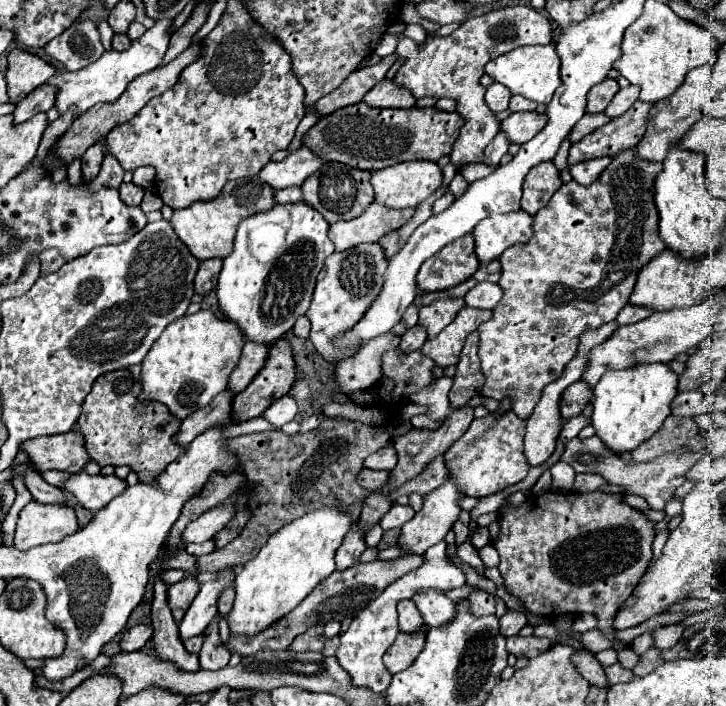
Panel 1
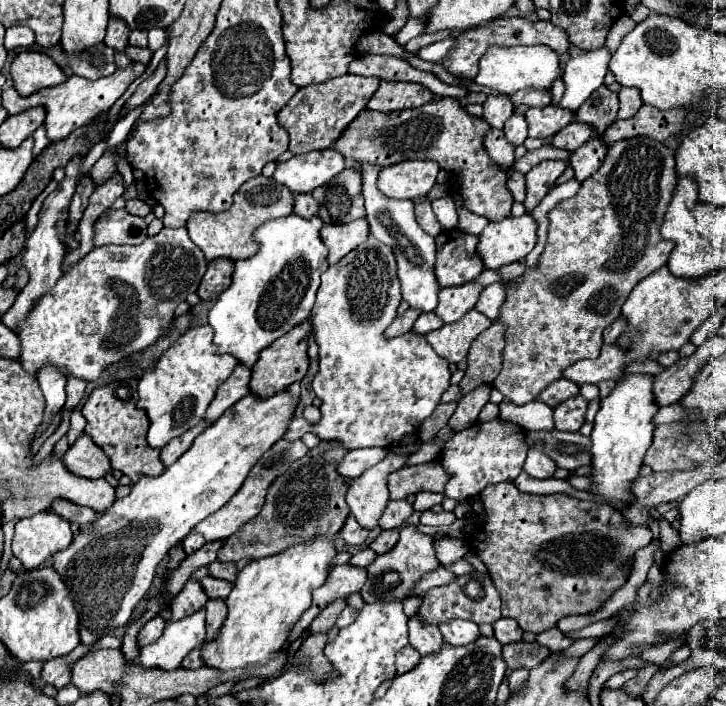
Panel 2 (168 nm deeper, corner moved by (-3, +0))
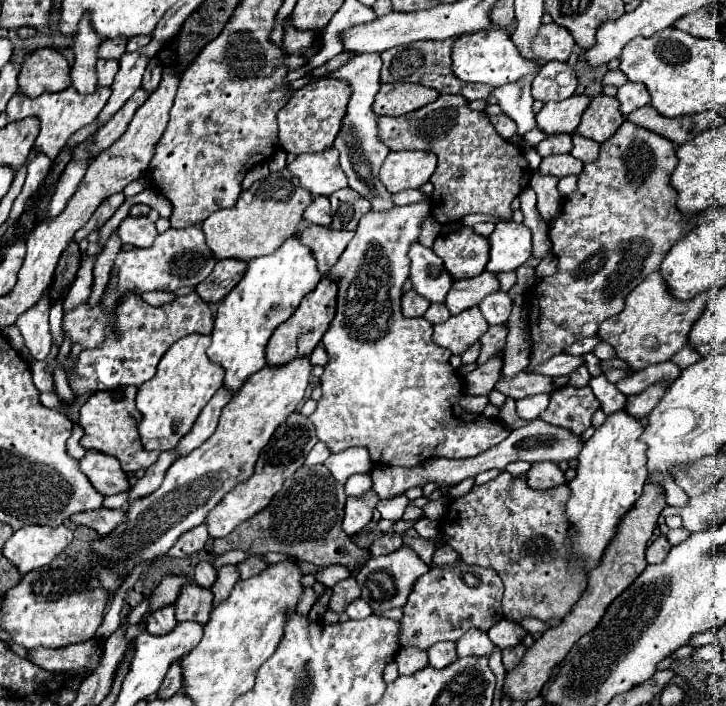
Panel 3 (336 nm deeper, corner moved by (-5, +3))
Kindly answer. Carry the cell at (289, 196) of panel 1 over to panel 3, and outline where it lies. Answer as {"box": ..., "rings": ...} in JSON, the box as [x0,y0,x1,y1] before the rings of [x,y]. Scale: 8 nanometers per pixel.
{"box":[304,195,332,225],"rings":[[[316,195],[312,199],[312,203],[306,207],[304,211],[304,221],[306,223],[316,223],[316,225],[330,225],[332,217],[330,217],[330,201],[328,197],[322,197],[322,195]]]}

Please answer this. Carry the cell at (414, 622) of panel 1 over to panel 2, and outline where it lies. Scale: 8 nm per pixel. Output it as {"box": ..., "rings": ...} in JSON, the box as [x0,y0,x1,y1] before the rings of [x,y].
{"box":[408,616,444,656],"rings":[[[412,616],[408,620],[408,628],[410,628],[410,646],[416,648],[422,656],[440,652],[444,638],[440,636],[440,630],[436,626],[422,624],[422,620],[416,620],[416,616]]]}

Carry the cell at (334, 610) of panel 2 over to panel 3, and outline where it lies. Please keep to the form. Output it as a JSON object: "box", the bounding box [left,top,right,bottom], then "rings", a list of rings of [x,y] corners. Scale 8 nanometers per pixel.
{"box":[328,577,360,613],"rings":[[[348,577],[344,581],[338,581],[334,587],[332,587],[332,597],[330,597],[330,603],[328,603],[328,609],[334,611],[334,613],[344,613],[344,609],[356,599],[360,597],[360,589],[358,589],[358,583],[354,577]]]}

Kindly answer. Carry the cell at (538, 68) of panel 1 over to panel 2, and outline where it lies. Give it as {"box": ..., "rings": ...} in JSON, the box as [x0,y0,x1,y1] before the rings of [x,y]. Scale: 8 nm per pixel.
{"box":[474,46,560,94],"rings":[[[488,46],[486,54],[480,58],[480,70],[474,82],[496,88],[506,94],[514,94],[530,86],[546,90],[552,86],[558,74],[560,74],[560,58],[548,46],[512,46],[512,48]]]}

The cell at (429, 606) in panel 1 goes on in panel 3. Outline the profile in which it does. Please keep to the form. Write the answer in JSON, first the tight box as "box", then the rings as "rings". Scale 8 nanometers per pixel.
{"box":[456,629,494,657],"rings":[[[468,629],[456,641],[456,649],[458,649],[458,657],[464,657],[464,655],[486,655],[488,657],[494,645],[482,629]]]}

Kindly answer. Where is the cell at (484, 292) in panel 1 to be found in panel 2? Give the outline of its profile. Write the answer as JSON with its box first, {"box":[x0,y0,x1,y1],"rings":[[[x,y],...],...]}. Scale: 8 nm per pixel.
{"box":[476,284,506,320],"rings":[[[490,284],[482,290],[478,302],[476,302],[476,310],[482,312],[486,318],[496,320],[500,316],[500,306],[506,300],[506,288],[504,284]]]}

